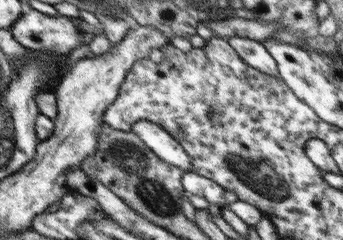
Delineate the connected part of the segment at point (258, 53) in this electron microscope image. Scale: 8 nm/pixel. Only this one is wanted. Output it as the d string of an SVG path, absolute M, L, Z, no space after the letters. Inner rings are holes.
M232 36L226 41L237 51L241 60L244 60L249 66L263 74L280 78L277 63L263 42L241 36Z

